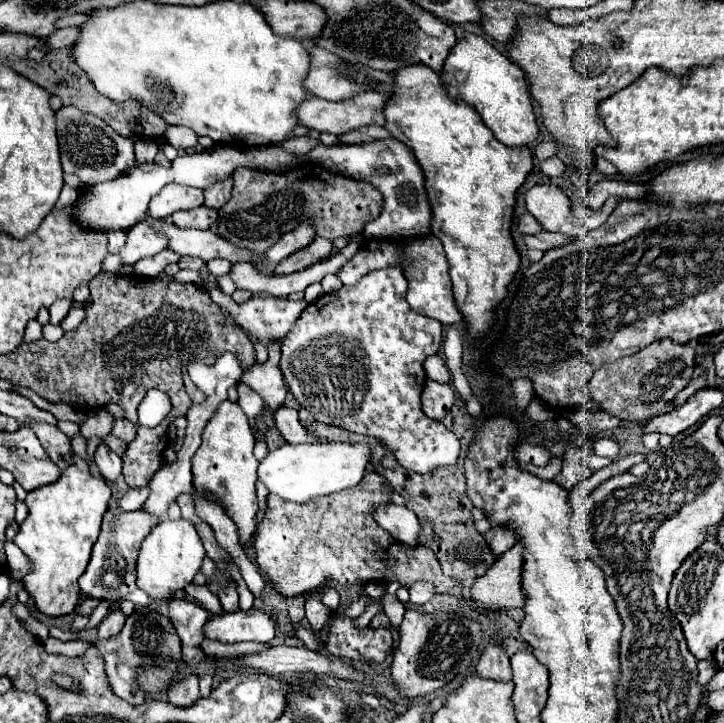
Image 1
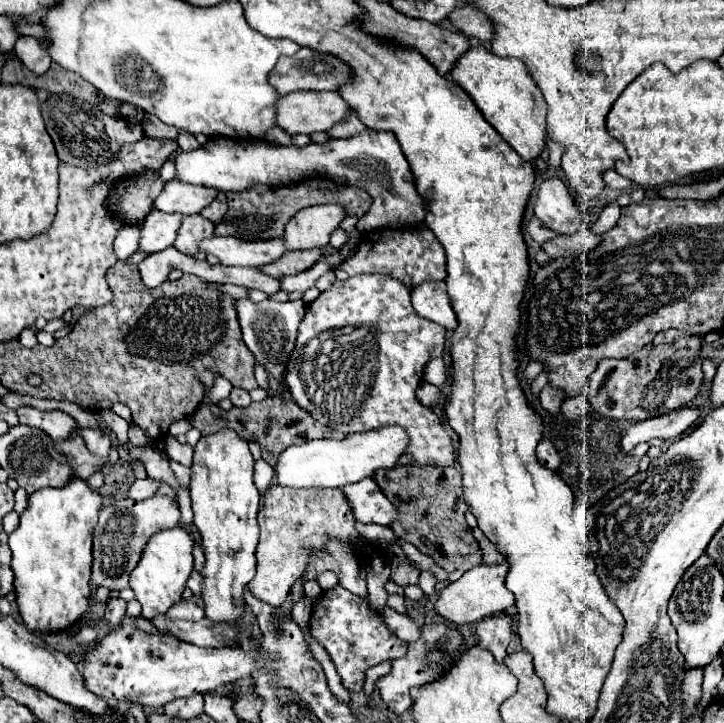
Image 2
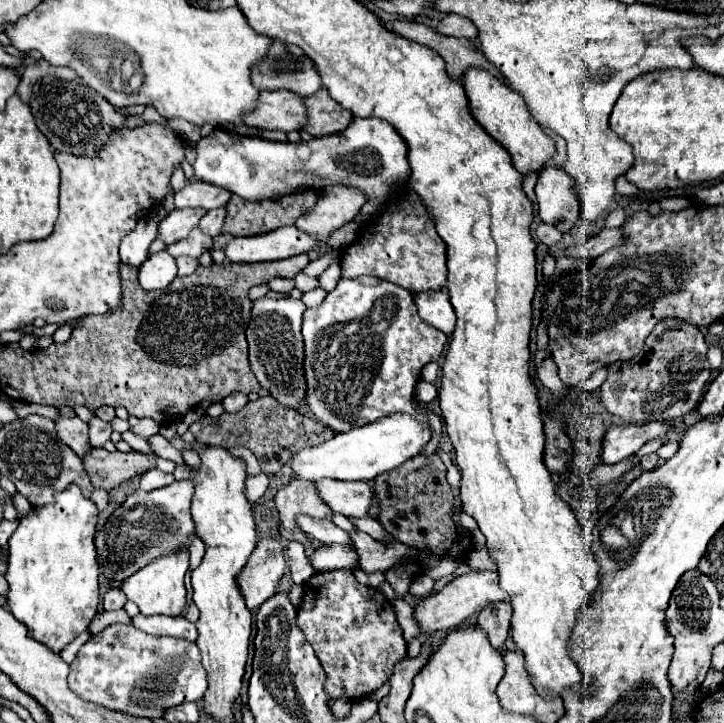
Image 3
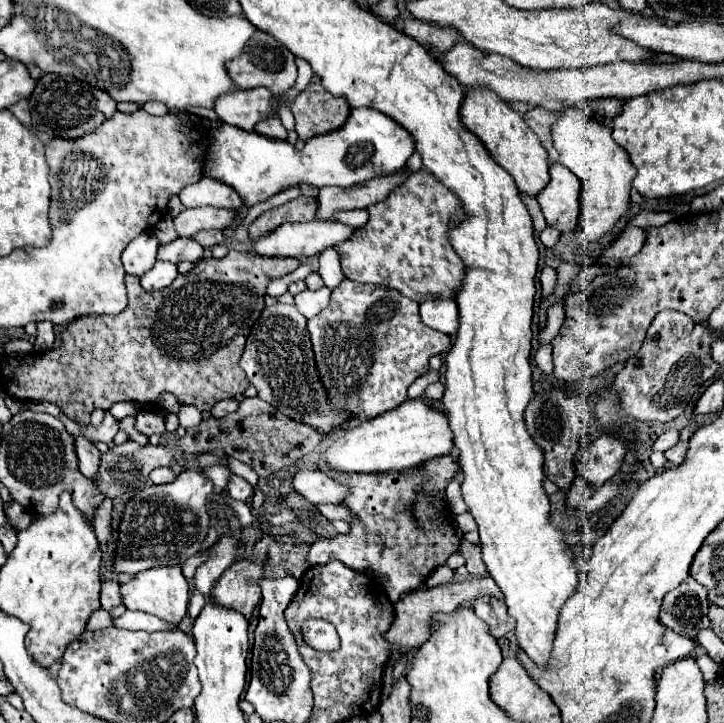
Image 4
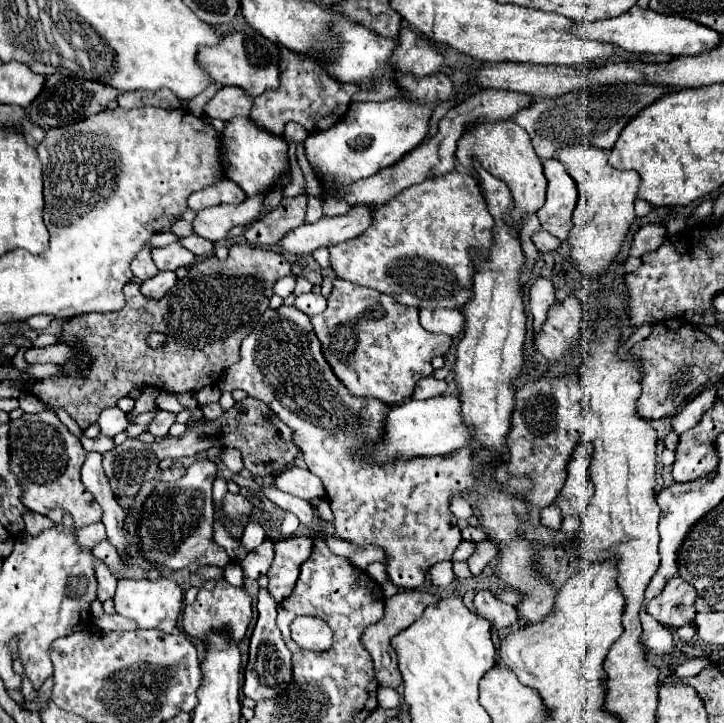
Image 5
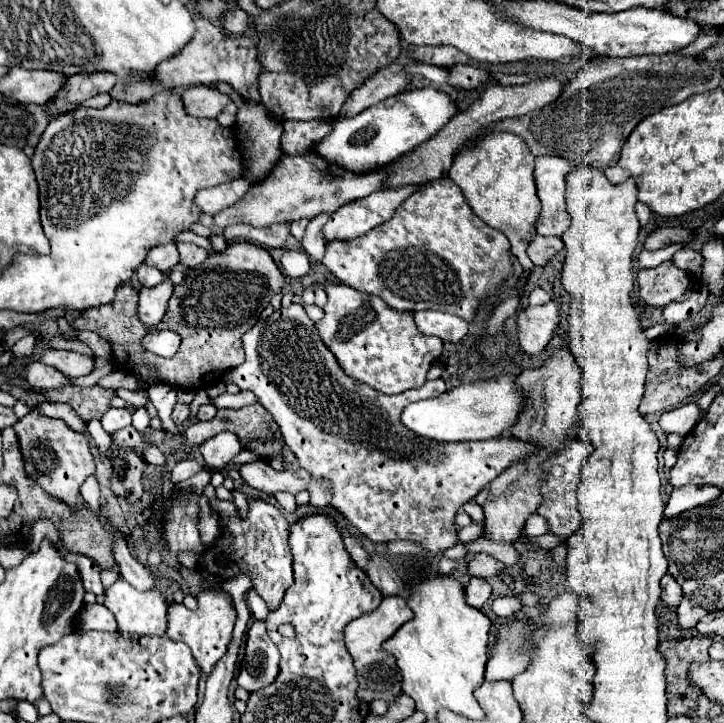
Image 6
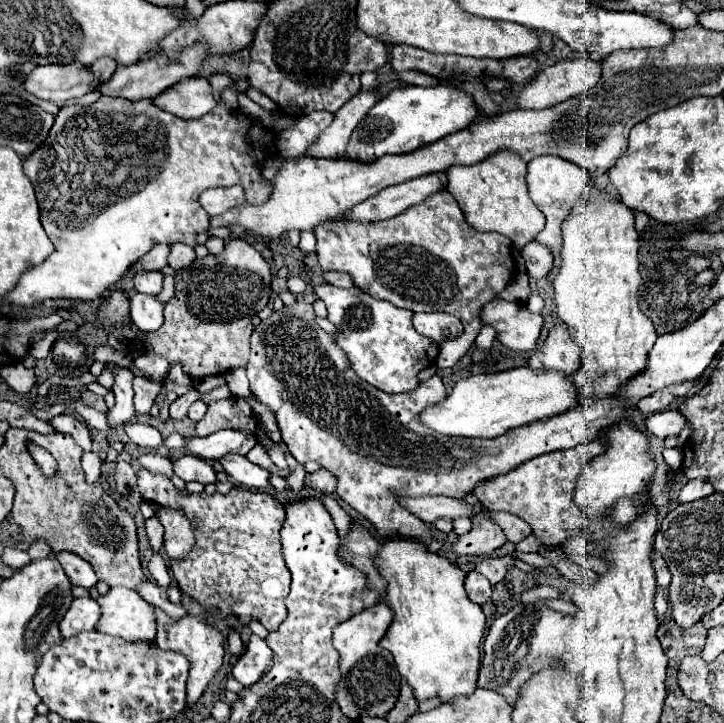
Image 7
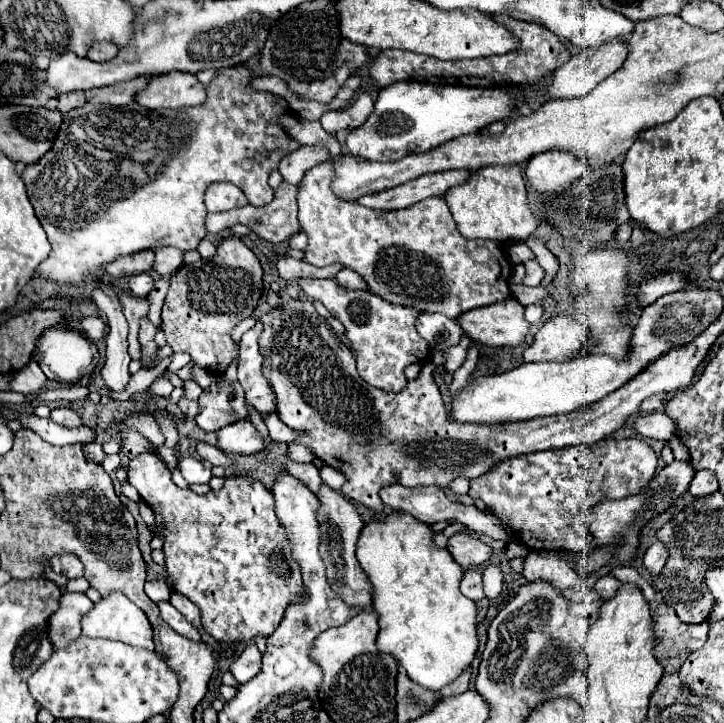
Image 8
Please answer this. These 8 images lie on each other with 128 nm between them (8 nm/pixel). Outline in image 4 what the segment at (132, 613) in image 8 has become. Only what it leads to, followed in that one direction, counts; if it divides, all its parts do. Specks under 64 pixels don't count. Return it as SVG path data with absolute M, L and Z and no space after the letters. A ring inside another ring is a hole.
M170 566L170 568L152 568L136 574L136 578L128 584L120 584L120 596L122 604L128 610L140 610L148 612L152 616L160 616L168 624L180 624L182 618L186 616L186 606L188 606L188 582L182 576L180 566Z

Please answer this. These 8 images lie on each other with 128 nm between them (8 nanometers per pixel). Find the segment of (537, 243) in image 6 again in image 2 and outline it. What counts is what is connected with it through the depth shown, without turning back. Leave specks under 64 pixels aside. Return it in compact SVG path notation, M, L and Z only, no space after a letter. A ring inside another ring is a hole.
M538 218L530 220L528 226L526 226L526 230L528 230L528 234L530 234L538 244L544 244L546 240L552 240L552 238L556 236L556 232L550 230L550 228L546 228Z

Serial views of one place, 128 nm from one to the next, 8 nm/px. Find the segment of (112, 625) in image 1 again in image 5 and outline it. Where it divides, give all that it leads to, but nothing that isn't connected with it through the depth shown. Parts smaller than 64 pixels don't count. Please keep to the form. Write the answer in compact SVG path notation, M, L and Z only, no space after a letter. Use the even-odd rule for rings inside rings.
M98 562L94 564L94 572L96 572L96 580L98 580L98 590L96 590L96 596L100 602L108 600L114 596L114 590L116 590L116 578L110 574L110 570L106 568L106 564Z

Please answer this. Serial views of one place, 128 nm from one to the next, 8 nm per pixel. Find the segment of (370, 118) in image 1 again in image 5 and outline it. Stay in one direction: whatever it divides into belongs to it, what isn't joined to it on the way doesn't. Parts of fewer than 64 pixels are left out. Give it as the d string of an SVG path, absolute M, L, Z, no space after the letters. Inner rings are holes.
M220 88L212 100L206 102L204 112L210 118L220 118L224 122L232 120L234 116L250 116L252 100L240 88Z

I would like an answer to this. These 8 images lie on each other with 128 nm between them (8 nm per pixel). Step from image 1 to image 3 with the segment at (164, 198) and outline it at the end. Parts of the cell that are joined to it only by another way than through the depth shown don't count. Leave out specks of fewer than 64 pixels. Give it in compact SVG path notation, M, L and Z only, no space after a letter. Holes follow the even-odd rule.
M188 182L186 188L182 188L180 192L176 192L174 196L174 204L176 208L204 208L204 210L212 210L212 208L224 208L230 200L232 192L208 184L208 182Z

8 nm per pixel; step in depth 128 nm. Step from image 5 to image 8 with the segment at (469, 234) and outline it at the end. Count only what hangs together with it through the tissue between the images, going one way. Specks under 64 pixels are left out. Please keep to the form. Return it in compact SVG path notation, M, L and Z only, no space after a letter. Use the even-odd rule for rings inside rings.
M330 160L310 168L310 172L304 174L302 178L302 184L298 184L297 204L298 204L298 222L302 222L302 232L306 232L308 236L308 248L304 250L304 262L312 264L312 266L330 266L334 262L340 262L344 264L346 268L352 268L354 272L358 272L366 282L368 282L368 288L370 292L374 292L376 296L392 302L392 304L404 304L404 306L412 306L420 312L440 312L440 314L446 314L450 318L456 318L460 316L462 312L466 310L472 310L472 308L478 308L478 306L488 306L488 304L496 304L496 302L502 302L510 296L510 288L508 288L508 280L510 280L510 264L508 264L508 258L504 256L504 248L502 248L502 242L494 242L494 240L466 240L460 236L460 232L456 230L456 224L454 224L454 218L446 206L446 200L442 196L438 198L426 198L410 208L404 208L404 210L372 210L372 208L366 208L366 206L360 206L356 202L348 202L348 200L338 200L338 196L334 198L334 194L330 192L330 180L334 180L334 168L330 168ZM464 334L458 346L454 346L454 348L450 348L450 350L444 352L444 356L446 356L446 372L448 372L448 374L454 374L454 372L462 366L464 358L466 358L466 350L468 350L468 346L470 346L472 342L472 339Z

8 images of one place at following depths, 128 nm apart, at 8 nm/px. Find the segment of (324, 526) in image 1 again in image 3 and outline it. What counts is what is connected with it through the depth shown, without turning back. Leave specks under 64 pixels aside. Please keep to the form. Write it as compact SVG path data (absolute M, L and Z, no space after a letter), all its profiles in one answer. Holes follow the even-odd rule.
M294 478L290 484L280 488L274 502L280 524L288 530L296 528L296 514L308 514L314 518L332 516L332 510L318 498L314 484L300 478ZM262 536L238 578L238 588L242 588L242 598L250 610L262 606L276 594L284 568L282 544L274 536Z

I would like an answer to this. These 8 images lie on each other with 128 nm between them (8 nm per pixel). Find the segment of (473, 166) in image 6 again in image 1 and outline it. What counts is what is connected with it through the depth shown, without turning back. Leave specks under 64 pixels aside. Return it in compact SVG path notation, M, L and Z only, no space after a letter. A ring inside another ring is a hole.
M468 34L458 40L450 50L446 64L442 68L442 84L452 98L460 98L476 108L484 124L494 132L494 136L512 148L528 146L538 138L536 114L532 108L526 76L520 66L510 62L502 52L498 52L486 38Z

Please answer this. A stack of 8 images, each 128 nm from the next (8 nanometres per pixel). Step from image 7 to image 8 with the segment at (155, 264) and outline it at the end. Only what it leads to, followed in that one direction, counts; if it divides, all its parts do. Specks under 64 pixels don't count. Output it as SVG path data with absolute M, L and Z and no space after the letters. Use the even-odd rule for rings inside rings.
M142 250L142 252L130 254L130 256L118 256L118 260L106 264L104 272L114 276L114 278L132 276L132 274L148 272L152 262L154 262L154 252L152 250Z

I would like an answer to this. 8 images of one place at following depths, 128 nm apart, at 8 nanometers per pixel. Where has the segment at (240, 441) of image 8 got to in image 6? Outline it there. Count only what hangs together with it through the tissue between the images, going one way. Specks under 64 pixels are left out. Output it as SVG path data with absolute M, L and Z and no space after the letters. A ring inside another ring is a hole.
M161 382L149 386L147 393L149 400L156 408L158 416L162 421L162 428L175 435L182 435L171 418L172 410L177 403L177 389ZM220 432L206 440L206 444L198 446L198 450L202 452L208 470L222 470L236 454L242 452L242 444L234 434Z

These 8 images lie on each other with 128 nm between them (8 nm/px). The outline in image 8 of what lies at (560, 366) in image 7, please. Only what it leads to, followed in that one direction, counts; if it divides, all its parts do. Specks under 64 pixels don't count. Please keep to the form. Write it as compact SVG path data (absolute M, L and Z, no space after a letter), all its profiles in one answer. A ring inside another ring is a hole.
M560 312L544 322L534 342L524 350L526 362L566 362L574 358L586 340L586 326L578 324L572 314Z

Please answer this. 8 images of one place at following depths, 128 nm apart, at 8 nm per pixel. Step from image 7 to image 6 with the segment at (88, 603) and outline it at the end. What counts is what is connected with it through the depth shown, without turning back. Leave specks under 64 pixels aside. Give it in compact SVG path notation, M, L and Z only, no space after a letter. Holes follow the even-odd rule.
M84 604L80 614L80 628L82 630L102 630L102 632L116 632L116 620L112 612L102 604Z

